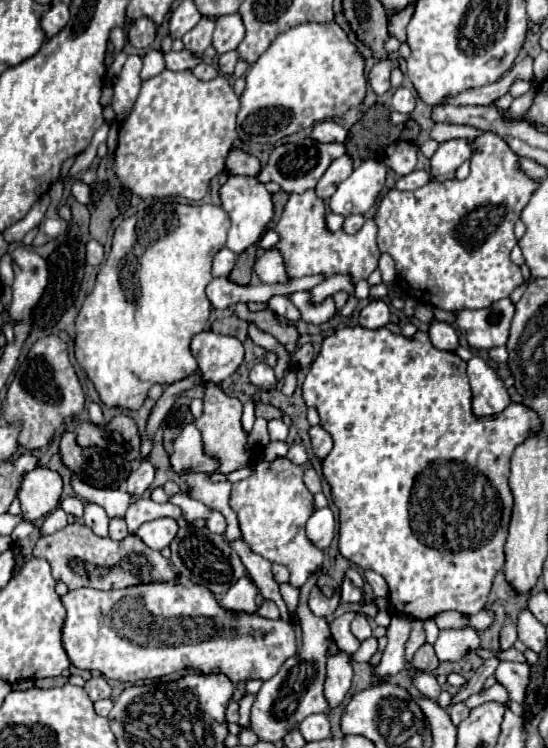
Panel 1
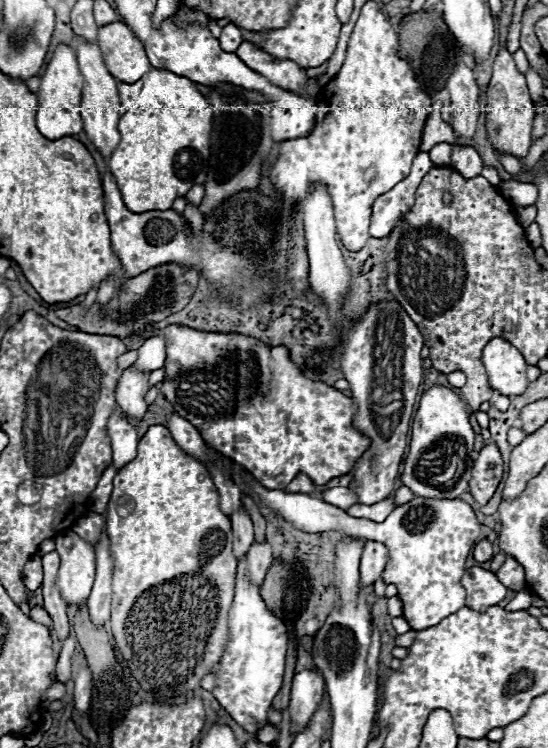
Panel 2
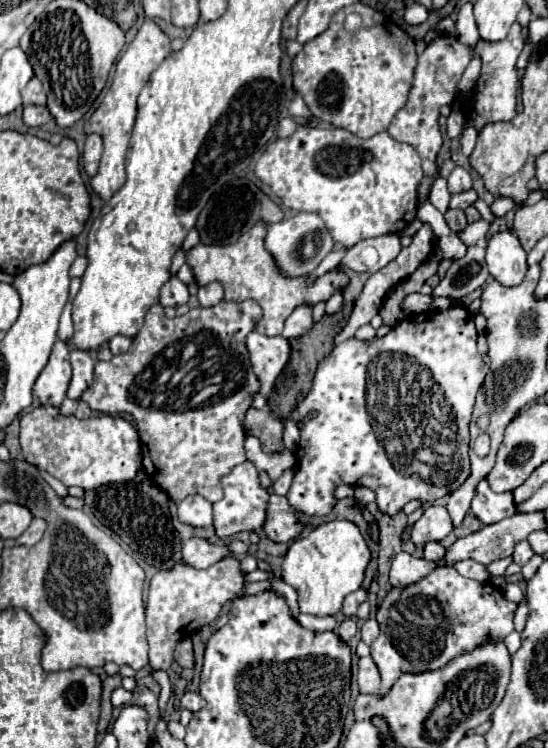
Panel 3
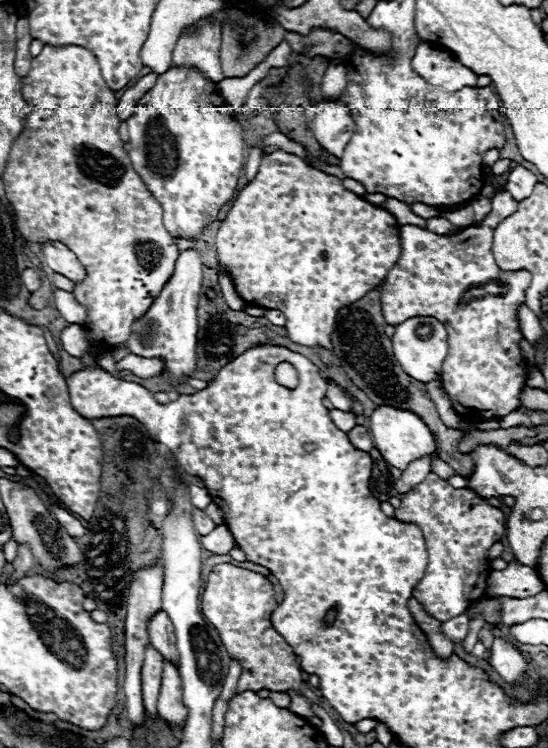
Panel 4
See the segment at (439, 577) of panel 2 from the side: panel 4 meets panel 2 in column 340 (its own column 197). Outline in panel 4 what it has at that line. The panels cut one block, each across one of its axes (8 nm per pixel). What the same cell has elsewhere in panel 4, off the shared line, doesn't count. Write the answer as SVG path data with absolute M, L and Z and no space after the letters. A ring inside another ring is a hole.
M196 508L192 510L192 522L194 522L194 528L196 528L196 532L198 532L200 536L206 536L206 534L210 534L210 532L216 528L214 520L208 518L206 512L196 510Z

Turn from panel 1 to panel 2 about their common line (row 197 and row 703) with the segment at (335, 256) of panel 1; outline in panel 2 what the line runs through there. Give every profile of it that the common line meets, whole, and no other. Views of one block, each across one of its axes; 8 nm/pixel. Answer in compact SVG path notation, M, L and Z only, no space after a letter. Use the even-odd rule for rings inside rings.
M318 668L302 670L292 680L290 694L290 718L296 724L294 728L300 732L308 726L312 714L318 710L318 704L324 694L324 676L320 676Z

